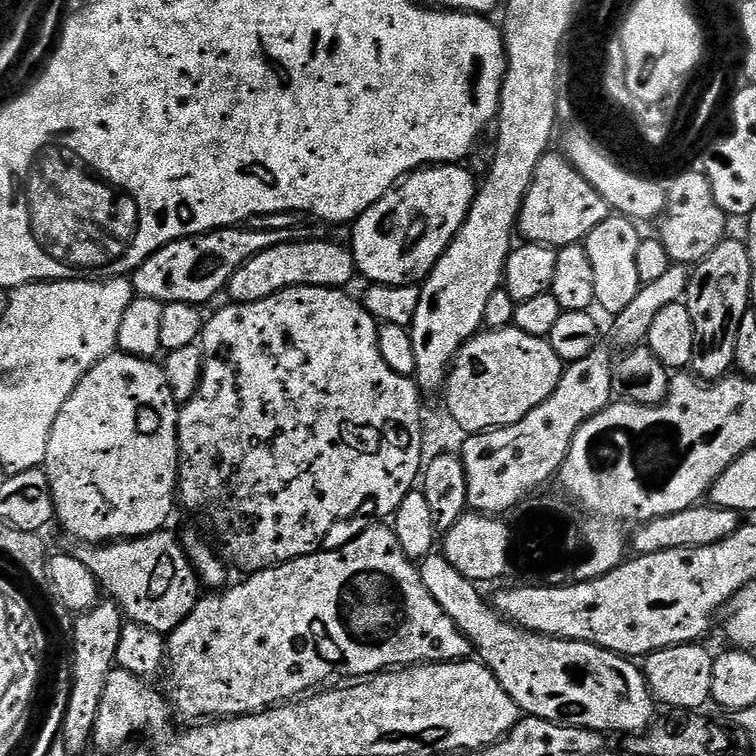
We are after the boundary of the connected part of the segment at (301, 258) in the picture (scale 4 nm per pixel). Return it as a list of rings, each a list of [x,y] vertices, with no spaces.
[[[296,240],[286,244],[279,244],[270,250],[262,250],[254,258],[247,260],[229,280],[226,289],[227,295],[232,295],[231,299],[237,304],[249,304],[270,298],[276,292],[284,288],[338,288],[347,289],[352,276],[357,275],[356,263],[351,251],[340,244],[331,244],[328,240]]]

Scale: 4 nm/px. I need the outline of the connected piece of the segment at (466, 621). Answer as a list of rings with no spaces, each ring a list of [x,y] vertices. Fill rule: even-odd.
[[[433,550],[425,560],[419,561],[422,586],[430,590],[430,598],[450,614],[454,626],[462,630],[462,634],[472,643],[475,655],[498,678],[502,690],[514,698],[521,713],[537,716],[546,722],[565,724],[575,728],[589,728],[592,732],[620,732],[619,734],[635,734],[647,729],[657,715],[657,701],[652,699],[652,691],[644,680],[644,673],[636,668],[631,659],[607,652],[593,644],[581,640],[559,640],[556,636],[544,636],[540,632],[527,632],[519,628],[513,621],[503,617],[491,603],[484,601],[479,592],[477,581],[466,578],[450,566],[450,562],[439,551]]]

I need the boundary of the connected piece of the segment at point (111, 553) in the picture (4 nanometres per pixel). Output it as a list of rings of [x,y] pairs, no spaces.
[[[168,530],[152,532],[149,536],[137,536],[119,542],[105,542],[103,544],[77,543],[74,555],[90,574],[100,583],[101,589],[111,599],[115,600],[121,612],[131,623],[140,624],[161,634],[173,632],[179,624],[194,610],[198,597],[202,592],[202,584],[195,569],[188,560],[181,541],[172,537]]]

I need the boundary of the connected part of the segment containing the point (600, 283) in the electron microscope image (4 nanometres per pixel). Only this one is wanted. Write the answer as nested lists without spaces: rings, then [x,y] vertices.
[[[609,214],[602,222],[598,222],[598,226],[594,226],[594,230],[590,230],[587,240],[583,241],[584,249],[590,254],[590,267],[594,269],[596,304],[609,314],[626,310],[641,286],[634,257],[638,255],[642,233],[636,228],[639,227],[628,217]]]

